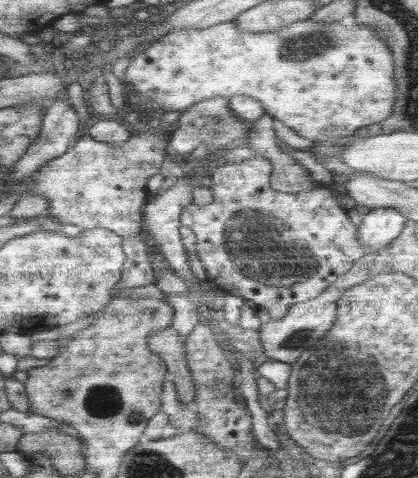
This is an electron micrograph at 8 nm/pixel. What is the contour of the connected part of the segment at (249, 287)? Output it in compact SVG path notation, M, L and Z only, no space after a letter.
M256 155L253 158L241 161L239 163L221 164L216 168L213 168L213 176L210 183L213 190L214 201L205 204L204 206L198 206L191 202L182 209L181 225L188 227L195 234L196 239L196 252L199 261L205 268L206 280L212 282L217 288L229 295L236 295L237 297L244 298L248 304L255 305L256 308L264 308L268 311L269 317L273 321L277 321L287 315L292 305L313 299L318 295L321 295L322 291L325 291L340 275L349 271L353 262L357 259L361 259L364 255L368 254L368 250L362 243L356 238L357 222L352 213L343 209L338 201L336 195L331 188L326 188L329 185L314 184L307 192L293 193L277 193L273 191L270 186L270 177L272 165L267 156Z

